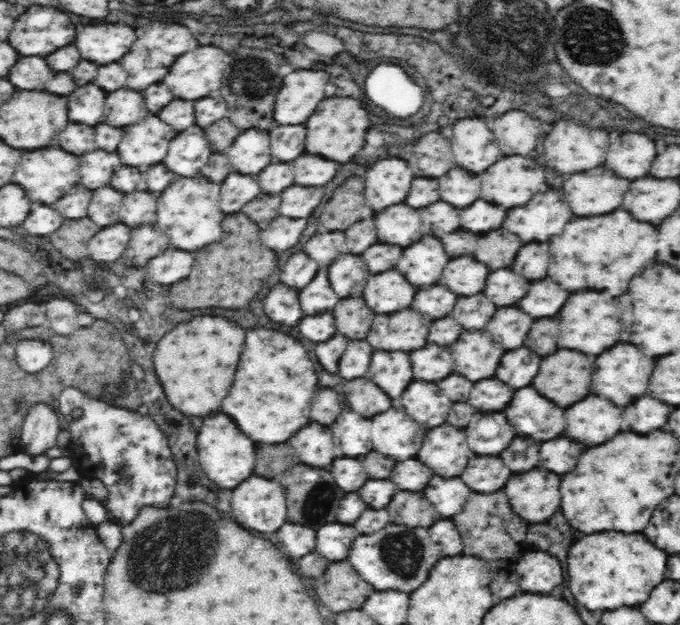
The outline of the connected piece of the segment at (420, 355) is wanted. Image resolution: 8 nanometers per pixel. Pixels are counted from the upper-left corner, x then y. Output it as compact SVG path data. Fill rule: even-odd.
M428 344L422 350L412 352L412 370L414 370L414 378L418 380L442 380L448 374L452 374L452 354L450 350L436 346L436 344Z

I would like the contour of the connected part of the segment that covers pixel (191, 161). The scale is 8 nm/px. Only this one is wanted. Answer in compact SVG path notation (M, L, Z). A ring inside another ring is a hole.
M192 126L170 142L164 164L168 170L180 176L198 176L200 168L206 166L210 154L212 150L206 142L204 132L198 126Z

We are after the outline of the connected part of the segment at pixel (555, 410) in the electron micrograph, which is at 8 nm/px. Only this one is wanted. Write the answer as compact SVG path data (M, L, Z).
M534 388L516 390L510 406L504 410L508 422L534 440L552 440L564 432L564 408L540 396Z

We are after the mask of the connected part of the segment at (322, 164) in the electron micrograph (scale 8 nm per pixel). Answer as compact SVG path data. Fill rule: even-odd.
M302 156L294 162L296 184L300 186L322 186L336 174L336 170L336 162L322 160L320 156Z

